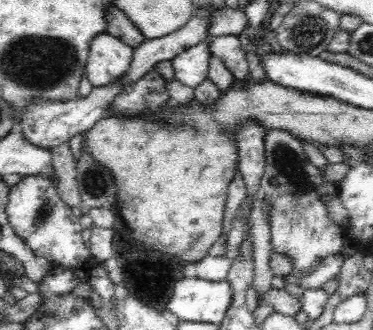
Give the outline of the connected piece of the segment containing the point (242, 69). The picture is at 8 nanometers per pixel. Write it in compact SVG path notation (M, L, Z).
M228 34L213 37L209 42L212 54L223 61L227 70L233 74L237 81L250 76L247 58L241 49L238 35Z

